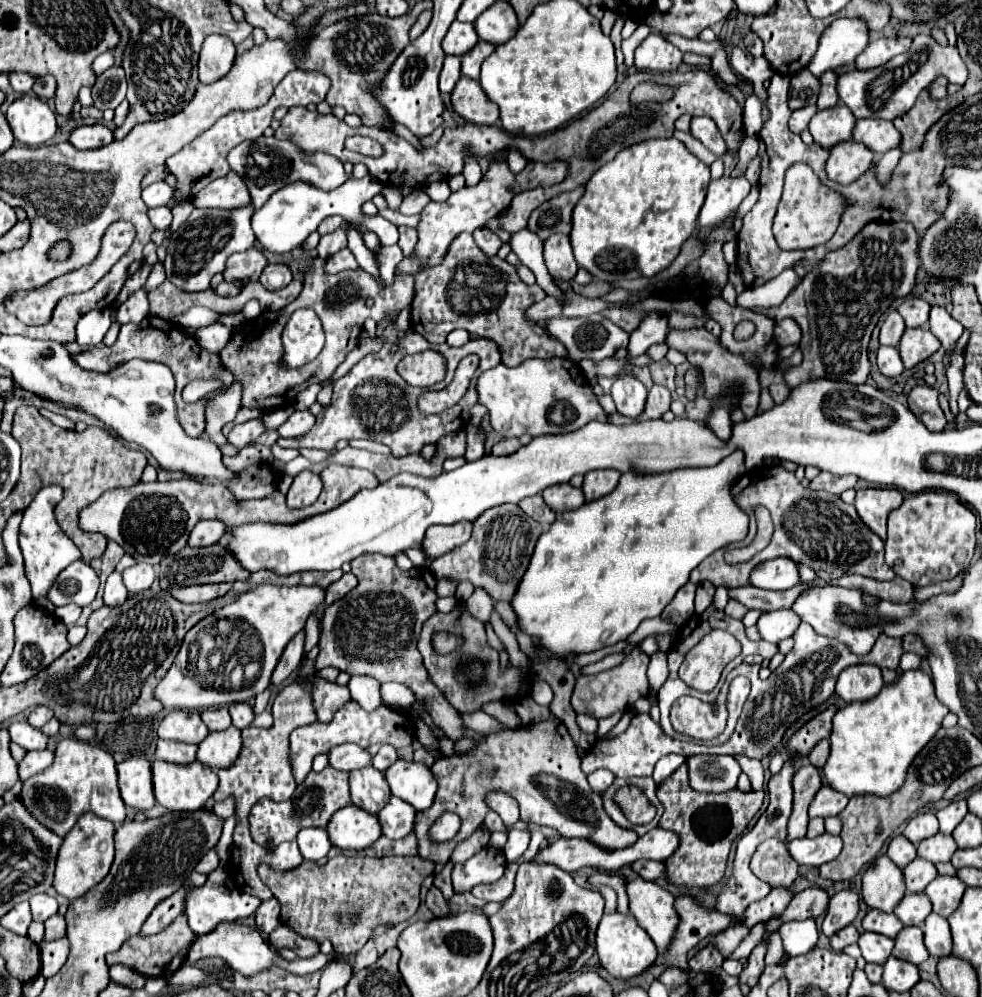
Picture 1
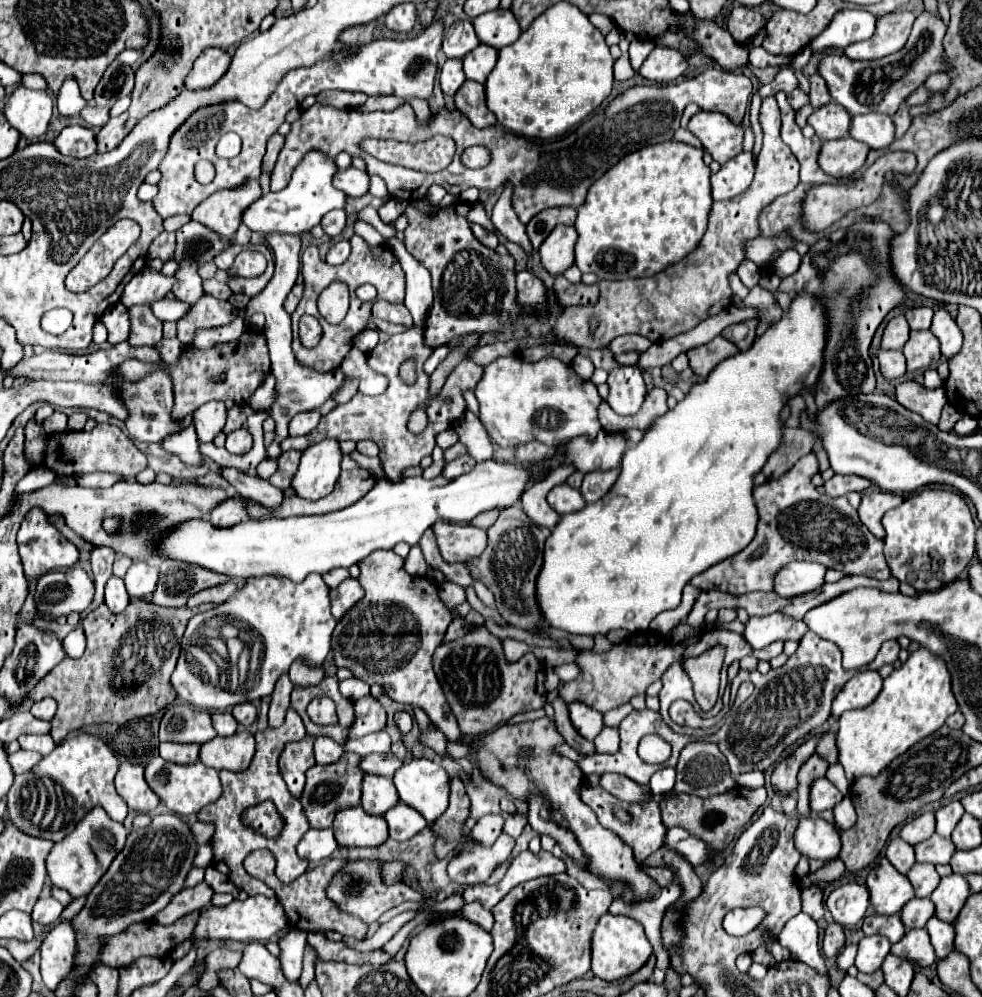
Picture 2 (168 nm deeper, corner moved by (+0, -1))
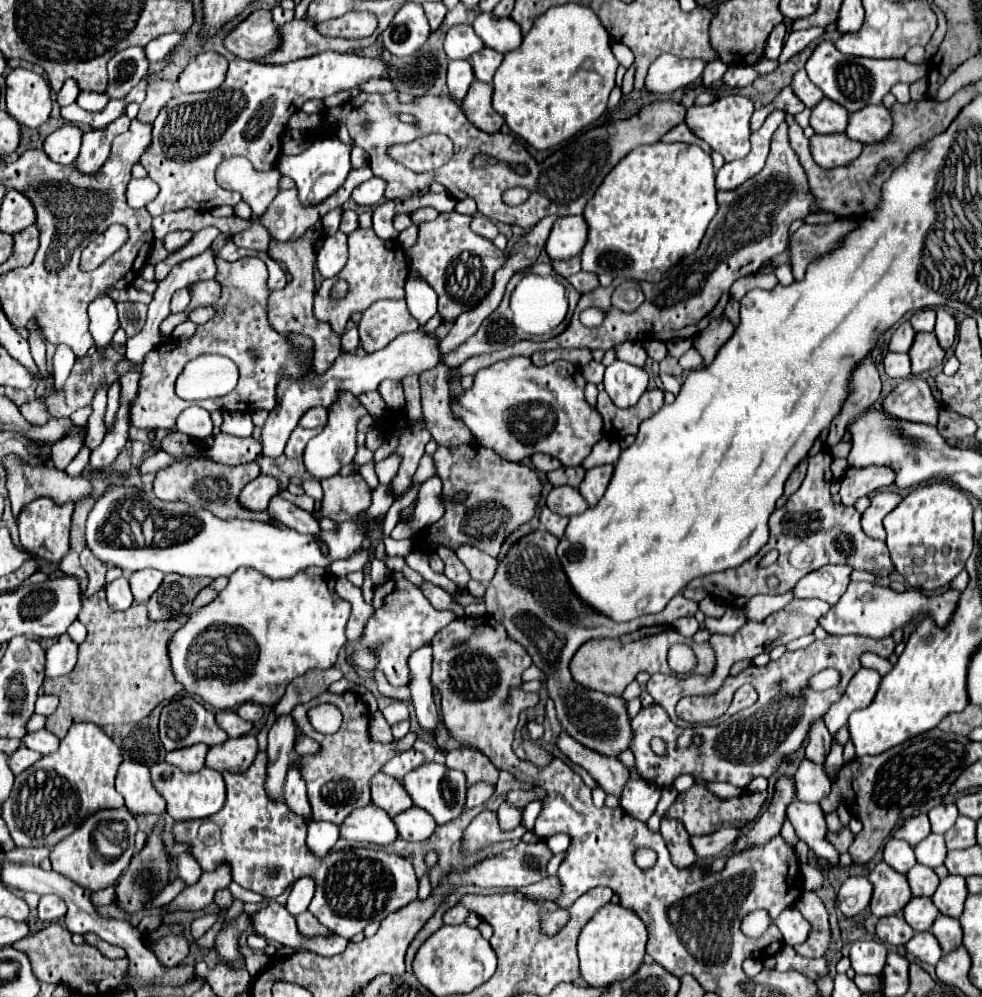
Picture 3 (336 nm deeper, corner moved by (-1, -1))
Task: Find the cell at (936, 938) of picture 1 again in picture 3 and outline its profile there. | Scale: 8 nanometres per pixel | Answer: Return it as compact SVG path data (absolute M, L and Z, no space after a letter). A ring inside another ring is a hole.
M940 914L932 924L932 934L936 936L936 940L940 942L940 946L946 954L960 948L960 944L962 944L962 928L956 918L948 918L948 916Z

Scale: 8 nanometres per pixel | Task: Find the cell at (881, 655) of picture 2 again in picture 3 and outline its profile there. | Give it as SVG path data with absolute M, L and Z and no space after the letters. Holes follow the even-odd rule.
M828 636L826 642L814 640L808 648L785 652L780 660L768 662L762 668L750 666L750 670L746 668L742 674L730 680L748 680L750 684L754 684L754 688L758 690L756 704L752 708L740 710L736 716L730 716L718 726L680 728L658 704L642 708L630 720L630 728L634 732L630 750L634 754L636 772L640 774L640 778L656 784L658 788L670 786L678 774L704 776L710 782L716 776L716 782L728 782L738 788L746 788L746 784L756 776L768 778L772 772L778 770L784 756L796 752L802 746L802 742L808 738L808 728L812 728L816 720L822 720L826 710L836 700L840 700L850 678L860 670L860 656L864 652L874 652L880 658L890 658L894 646L896 644L890 636L884 640L872 640L864 636ZM826 668L840 670L842 682L836 688L824 692L812 690L808 686L808 680ZM654 736L664 738L668 744L668 754L664 758L654 756L654 752L650 750L650 740ZM692 736L702 738L700 748L692 742Z

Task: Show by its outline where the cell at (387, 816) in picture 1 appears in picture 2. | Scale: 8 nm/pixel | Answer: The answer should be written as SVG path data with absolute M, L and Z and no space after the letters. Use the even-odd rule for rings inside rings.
M399 802L395 808L391 808L385 814L385 820L389 824L389 836L399 842L413 838L427 826L427 820L419 812L415 812L415 808L411 808L403 802Z

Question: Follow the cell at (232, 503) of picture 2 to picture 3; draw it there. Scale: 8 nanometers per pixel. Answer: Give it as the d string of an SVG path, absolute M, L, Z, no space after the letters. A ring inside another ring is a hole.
M258 476L250 484L246 484L240 492L240 504L244 508L252 508L252 512L264 512L268 508L268 500L278 494L282 488L270 476Z

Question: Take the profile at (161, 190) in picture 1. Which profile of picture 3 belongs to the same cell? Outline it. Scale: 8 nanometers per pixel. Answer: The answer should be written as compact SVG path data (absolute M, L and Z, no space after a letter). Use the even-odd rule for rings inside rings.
M132 178L128 184L126 198L132 208L142 208L142 206L148 206L148 202L156 198L156 194L158 194L158 188L150 178L142 178L142 180Z

